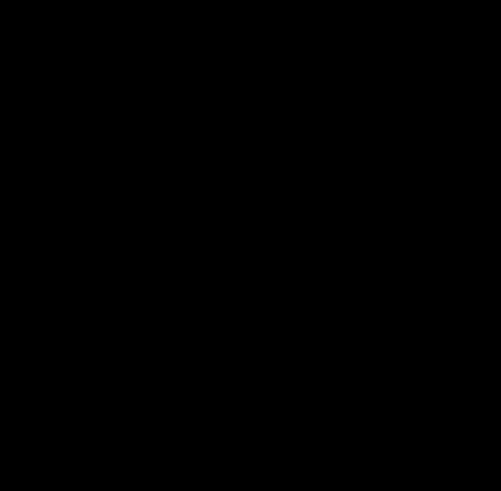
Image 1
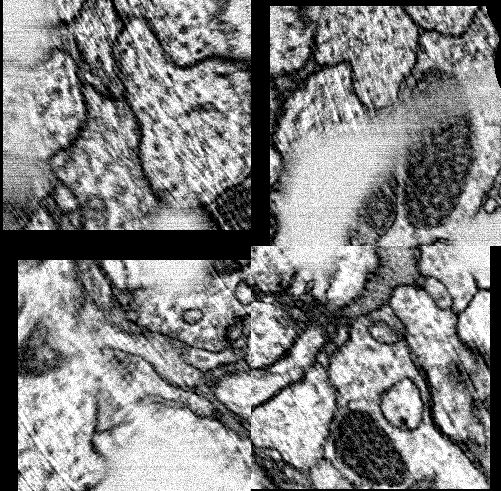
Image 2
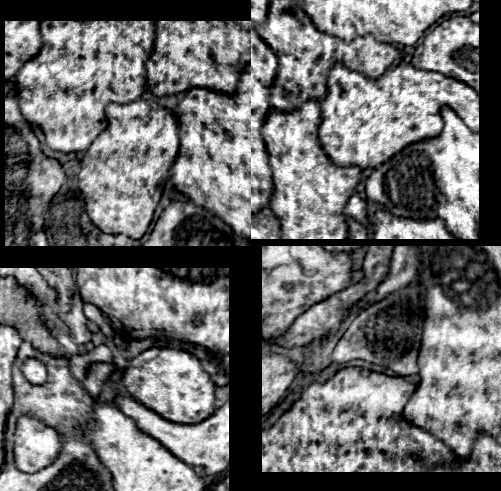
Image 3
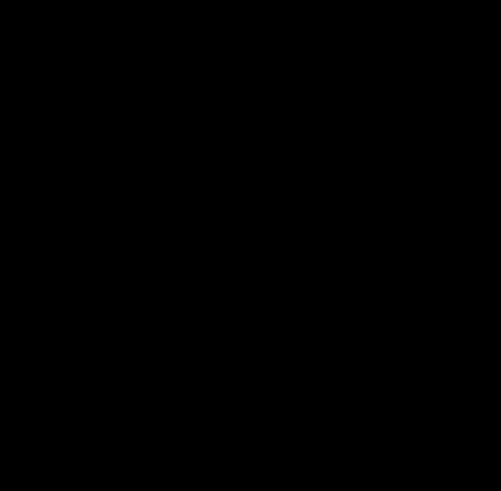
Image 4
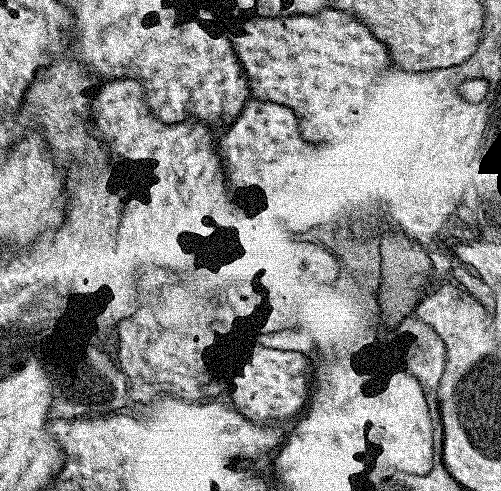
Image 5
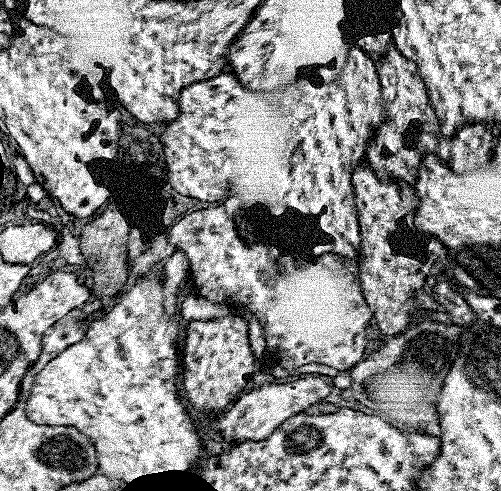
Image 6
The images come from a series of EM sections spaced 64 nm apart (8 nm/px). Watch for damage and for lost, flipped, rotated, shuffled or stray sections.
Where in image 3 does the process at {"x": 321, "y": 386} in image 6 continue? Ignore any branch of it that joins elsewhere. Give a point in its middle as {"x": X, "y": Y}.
{"x": 213, "y": 443}

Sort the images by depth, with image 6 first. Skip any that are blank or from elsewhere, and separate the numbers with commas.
6, 5, 3, 2

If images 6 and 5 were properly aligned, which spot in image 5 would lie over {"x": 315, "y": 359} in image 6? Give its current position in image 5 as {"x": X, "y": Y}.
{"x": 165, "y": 378}

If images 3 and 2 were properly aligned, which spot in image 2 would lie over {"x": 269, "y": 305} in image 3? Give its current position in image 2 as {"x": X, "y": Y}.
{"x": 213, "y": 326}

